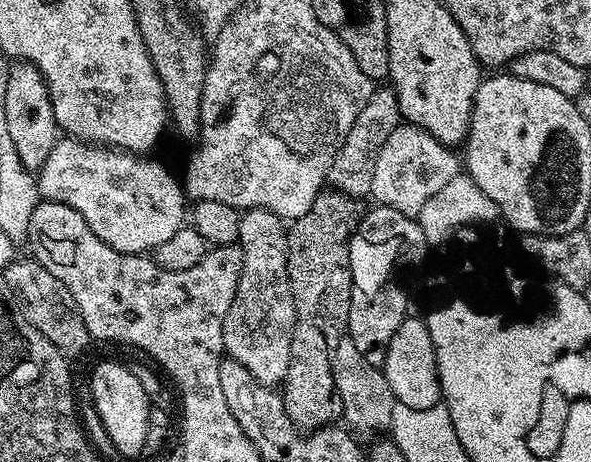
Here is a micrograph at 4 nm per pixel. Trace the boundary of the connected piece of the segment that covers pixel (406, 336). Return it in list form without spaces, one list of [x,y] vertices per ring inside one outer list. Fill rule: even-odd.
[[[405,316],[385,349],[382,368],[384,378],[390,384],[392,394],[399,404],[415,410],[425,410],[441,404],[441,385],[440,377],[437,375],[433,339],[423,318]]]

